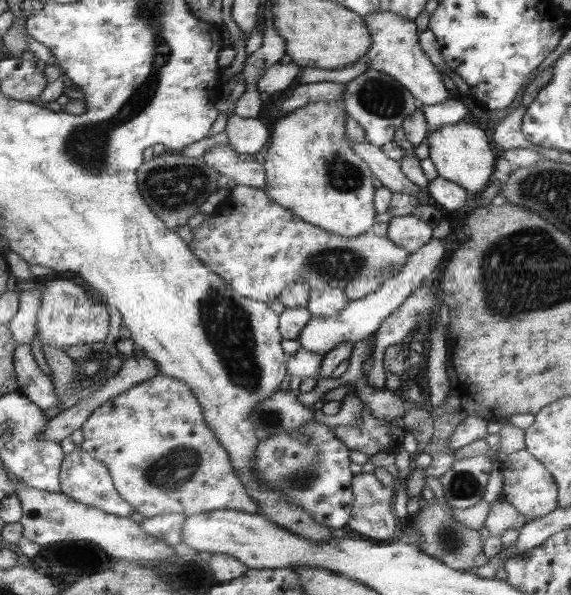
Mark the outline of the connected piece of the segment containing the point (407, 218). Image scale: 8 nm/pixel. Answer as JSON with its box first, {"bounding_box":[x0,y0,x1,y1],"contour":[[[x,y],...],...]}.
{"bounding_box":[387,215,432,253],"contour":[[[403,215],[388,218],[387,238],[393,240],[396,245],[415,253],[420,247],[427,246],[432,237],[432,224],[427,220],[420,219],[419,216]]]}

